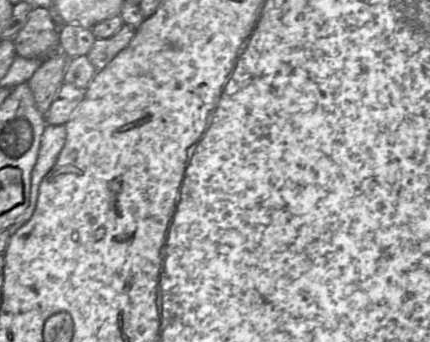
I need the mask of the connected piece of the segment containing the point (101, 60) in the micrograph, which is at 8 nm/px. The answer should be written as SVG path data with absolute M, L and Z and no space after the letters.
M123 24L117 34L110 38L94 41L87 57L97 71L103 69L120 51L125 49L133 39L136 29Z

